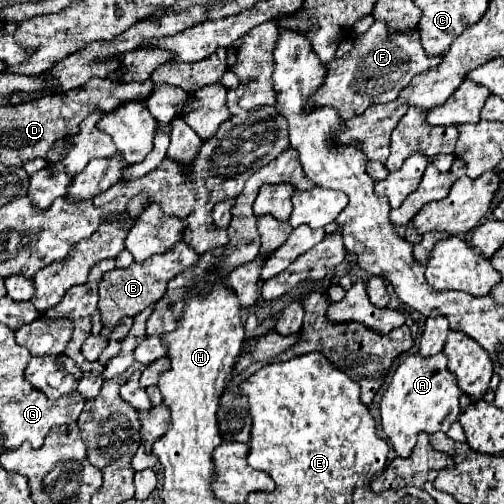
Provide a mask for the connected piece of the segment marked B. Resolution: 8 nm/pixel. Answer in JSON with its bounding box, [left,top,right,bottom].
[98,242,198,328]

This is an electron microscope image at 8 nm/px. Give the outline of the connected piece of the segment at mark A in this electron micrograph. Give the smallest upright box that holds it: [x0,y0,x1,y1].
[380,354,462,458]

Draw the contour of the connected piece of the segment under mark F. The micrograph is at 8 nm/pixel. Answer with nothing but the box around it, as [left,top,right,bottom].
[310,22,442,120]

